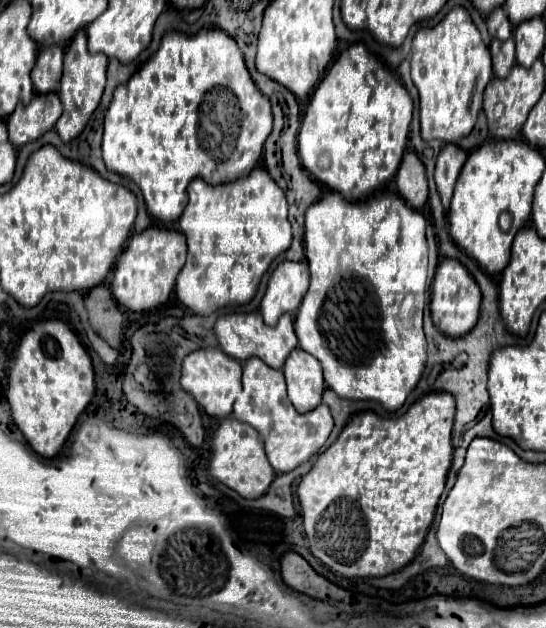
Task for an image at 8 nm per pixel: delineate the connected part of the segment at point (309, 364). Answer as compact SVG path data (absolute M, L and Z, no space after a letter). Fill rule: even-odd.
M299 347L293 349L291 357L285 361L283 375L289 401L299 413L309 413L321 403L325 385L323 371L319 369L319 361L315 361L315 357L303 353Z

